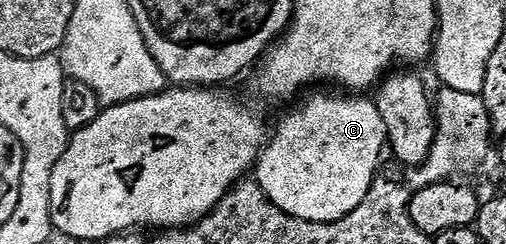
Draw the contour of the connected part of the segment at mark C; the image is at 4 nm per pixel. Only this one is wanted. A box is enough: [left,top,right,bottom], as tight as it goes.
[256,90,387,224]

